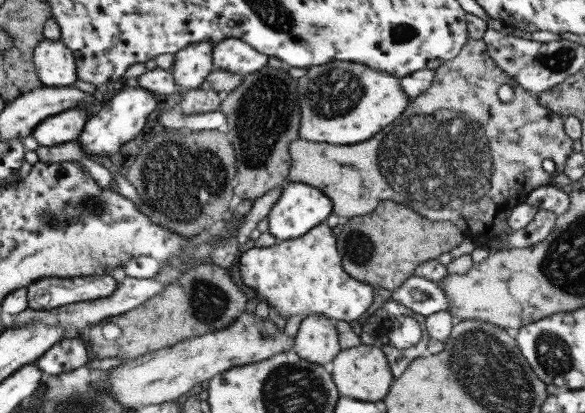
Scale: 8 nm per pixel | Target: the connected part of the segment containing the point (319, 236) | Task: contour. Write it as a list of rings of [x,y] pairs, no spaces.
[[[325,224],[310,229],[302,237],[246,251],[234,270],[237,278],[254,289],[259,299],[266,300],[280,317],[325,315],[349,323],[358,320],[374,299],[374,287],[350,277],[342,268],[333,229]]]

